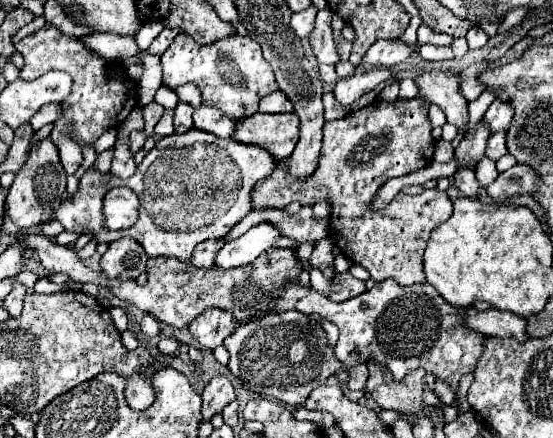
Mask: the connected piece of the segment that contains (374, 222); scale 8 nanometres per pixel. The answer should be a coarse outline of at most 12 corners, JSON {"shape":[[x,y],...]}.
{"shape":[[419,97],[325,123],[317,173],[287,161],[253,211],[327,201],[329,239],[375,281],[423,283],[447,193],[373,195],[427,167]]}

